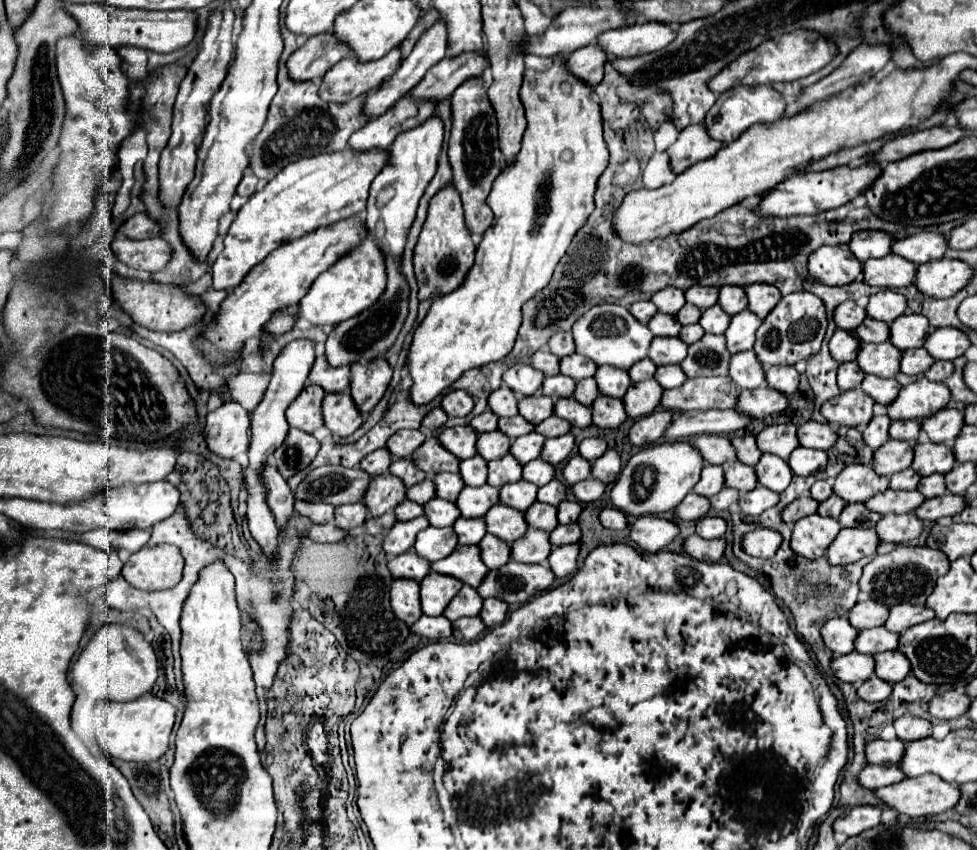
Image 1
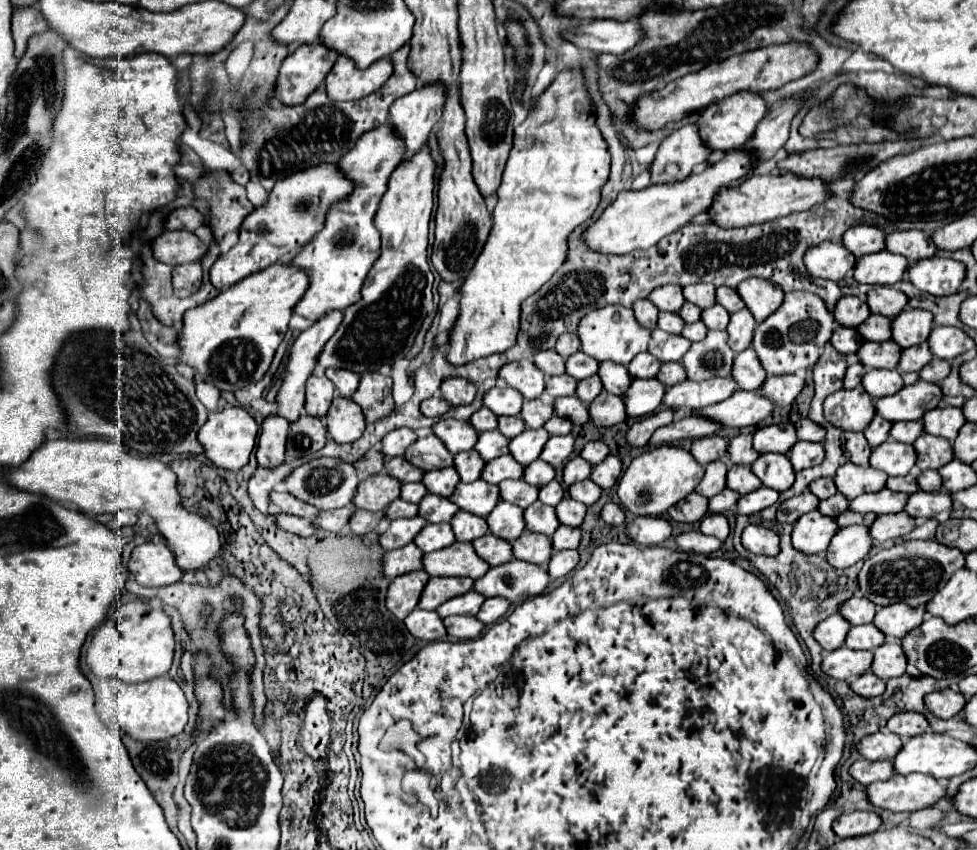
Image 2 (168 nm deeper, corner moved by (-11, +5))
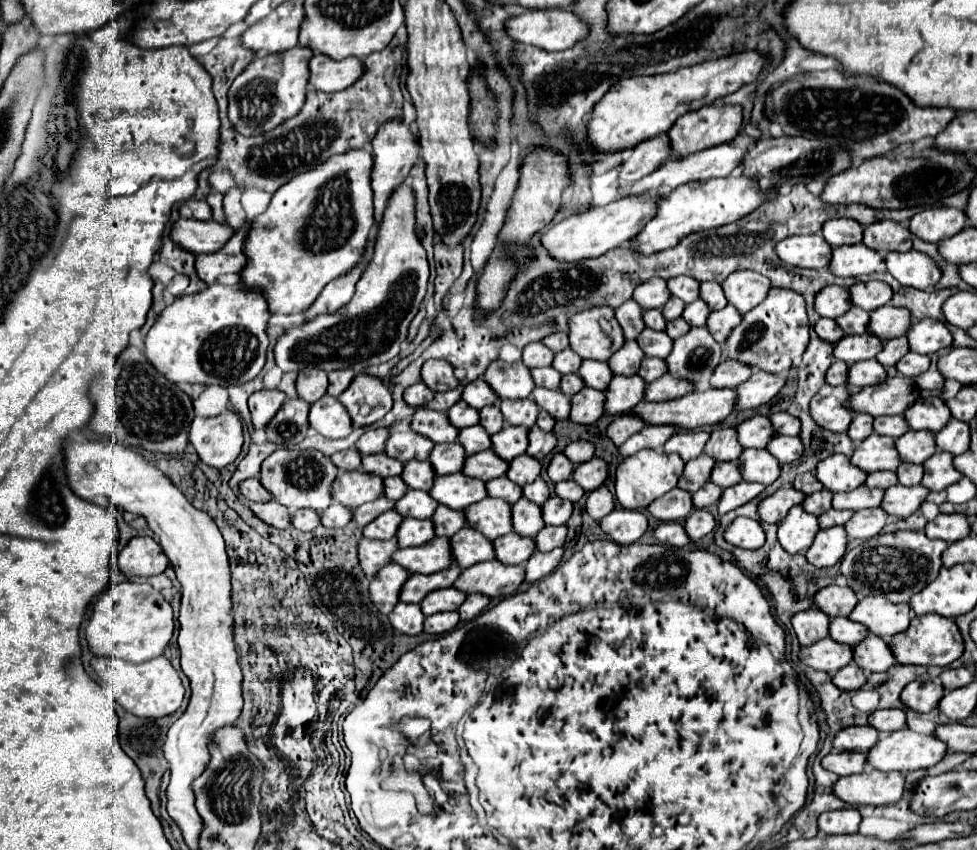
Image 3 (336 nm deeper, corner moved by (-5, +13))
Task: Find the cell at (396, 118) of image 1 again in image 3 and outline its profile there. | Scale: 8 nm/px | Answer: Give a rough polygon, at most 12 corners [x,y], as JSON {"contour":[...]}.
{"contour":[[364,149],[292,177],[252,219],[242,287],[306,311],[374,227]]}

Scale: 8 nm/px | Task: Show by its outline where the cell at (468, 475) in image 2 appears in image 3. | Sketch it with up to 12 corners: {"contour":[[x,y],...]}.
{"contour":[[440,443],[430,451],[436,475],[462,471],[466,453],[458,443]]}

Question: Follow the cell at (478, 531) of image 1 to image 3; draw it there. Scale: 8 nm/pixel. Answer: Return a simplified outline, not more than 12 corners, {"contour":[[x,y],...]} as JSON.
{"contour":[[438,505],[432,515],[436,537],[450,537],[466,525],[462,511]]}

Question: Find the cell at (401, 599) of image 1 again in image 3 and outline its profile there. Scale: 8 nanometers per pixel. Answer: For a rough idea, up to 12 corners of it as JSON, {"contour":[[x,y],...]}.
{"contour":[[384,565],[372,577],[370,599],[382,615],[400,601],[404,567]]}

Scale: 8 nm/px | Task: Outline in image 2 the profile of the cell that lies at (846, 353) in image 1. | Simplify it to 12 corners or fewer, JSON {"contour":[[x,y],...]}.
{"contour":[[840,327],[830,343],[842,355],[860,349],[860,335],[856,329]]}

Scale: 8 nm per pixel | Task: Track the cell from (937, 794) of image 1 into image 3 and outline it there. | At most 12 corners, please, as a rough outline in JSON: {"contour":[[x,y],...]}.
{"contour":[[874,767],[838,777],[832,793],[852,805],[890,805],[904,775]]}

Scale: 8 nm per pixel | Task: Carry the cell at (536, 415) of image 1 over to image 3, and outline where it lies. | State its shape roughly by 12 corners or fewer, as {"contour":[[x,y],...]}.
{"contour":[[506,399],[500,411],[508,425],[532,427],[538,405]]}

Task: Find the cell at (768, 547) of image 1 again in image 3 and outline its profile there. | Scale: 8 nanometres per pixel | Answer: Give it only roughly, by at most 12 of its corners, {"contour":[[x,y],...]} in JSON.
{"contour":[[736,517],[724,539],[742,549],[758,549],[766,541],[762,525]]}

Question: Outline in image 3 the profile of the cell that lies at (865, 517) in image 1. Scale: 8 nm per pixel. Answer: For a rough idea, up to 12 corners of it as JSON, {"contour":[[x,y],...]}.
{"contour":[[830,509],[818,517],[820,529],[844,525],[854,511]]}

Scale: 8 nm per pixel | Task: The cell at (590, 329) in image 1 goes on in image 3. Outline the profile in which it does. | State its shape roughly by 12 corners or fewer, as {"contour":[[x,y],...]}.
{"contour":[[612,307],[570,319],[570,347],[606,361],[622,343]]}

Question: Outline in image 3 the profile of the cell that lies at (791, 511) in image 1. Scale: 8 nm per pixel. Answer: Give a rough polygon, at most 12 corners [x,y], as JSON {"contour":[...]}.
{"contour":[[778,489],[758,503],[762,523],[780,523],[804,495]]}

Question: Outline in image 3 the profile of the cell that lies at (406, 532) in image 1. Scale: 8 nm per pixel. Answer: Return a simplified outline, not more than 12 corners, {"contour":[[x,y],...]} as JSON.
{"contour":[[394,509],[362,529],[368,539],[392,539],[402,517]]}

